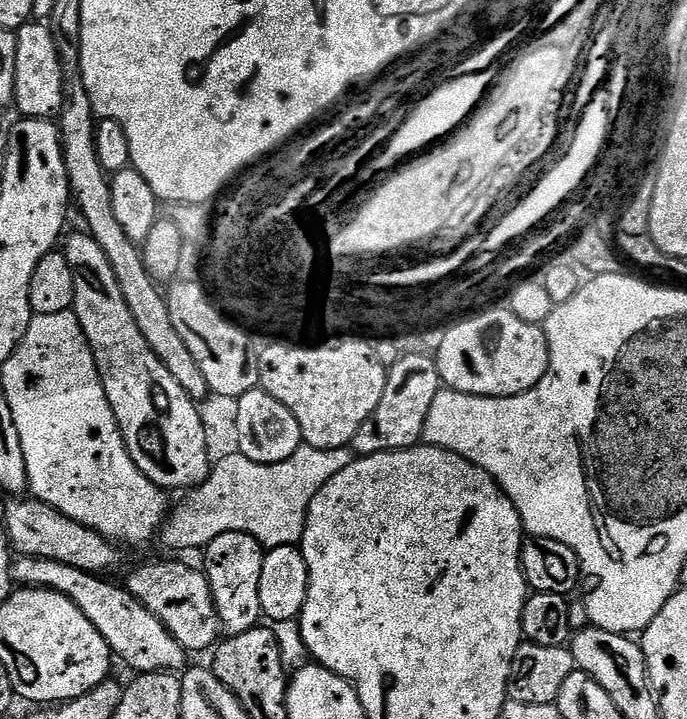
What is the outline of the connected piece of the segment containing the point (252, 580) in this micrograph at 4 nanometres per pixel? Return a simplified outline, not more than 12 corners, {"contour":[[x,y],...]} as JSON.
{"contour":[[245,532],[203,549],[220,627],[261,623],[265,551]]}

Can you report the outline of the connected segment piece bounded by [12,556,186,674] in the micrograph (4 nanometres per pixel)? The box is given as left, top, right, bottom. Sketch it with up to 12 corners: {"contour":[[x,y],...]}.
{"contour":[[20,556],[12,579],[70,598],[133,673],[186,653],[127,587]]}

